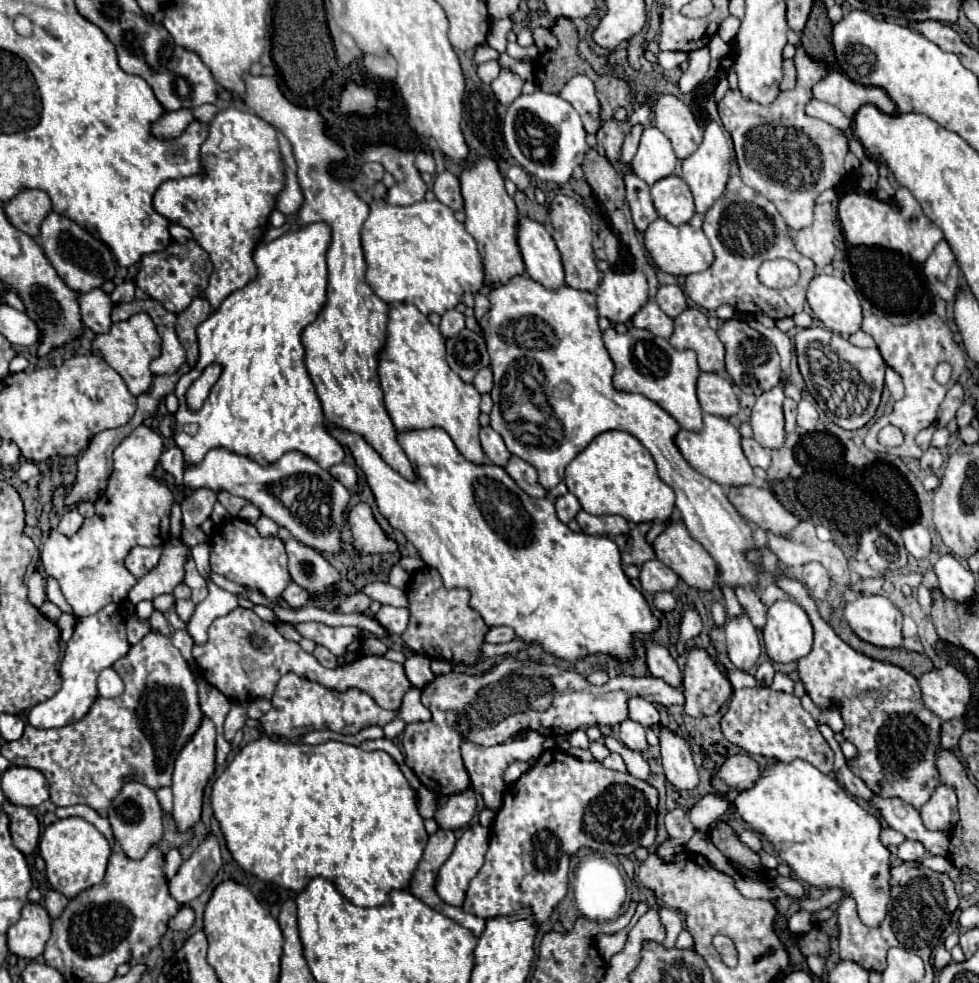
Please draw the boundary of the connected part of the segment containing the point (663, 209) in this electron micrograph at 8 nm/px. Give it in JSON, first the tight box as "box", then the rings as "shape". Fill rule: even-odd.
{"box":[650,175,694,225],"shape":[[[670,175],[656,181],[650,189],[650,195],[662,219],[666,219],[672,225],[690,223],[694,215],[694,201],[692,193],[688,191],[688,185],[680,177]]]}

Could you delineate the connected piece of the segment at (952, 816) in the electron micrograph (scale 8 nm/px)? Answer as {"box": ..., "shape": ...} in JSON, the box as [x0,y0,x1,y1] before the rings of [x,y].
{"box":[920,785,956,831],"shape":[[[940,785],[930,801],[920,809],[920,815],[922,815],[922,821],[924,821],[924,827],[930,829],[930,831],[946,831],[950,827],[956,825],[956,793],[954,789],[946,787],[946,785]]]}

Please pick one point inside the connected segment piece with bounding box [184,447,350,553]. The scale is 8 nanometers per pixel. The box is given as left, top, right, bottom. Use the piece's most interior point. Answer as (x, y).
(313, 511)

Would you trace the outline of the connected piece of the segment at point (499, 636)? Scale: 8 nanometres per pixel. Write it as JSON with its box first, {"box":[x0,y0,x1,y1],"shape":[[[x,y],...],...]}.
{"box":[484,627,516,645],"shape":[[[490,627],[484,641],[496,645],[496,643],[510,643],[514,637],[516,635],[514,635],[514,631],[510,627]]]}

